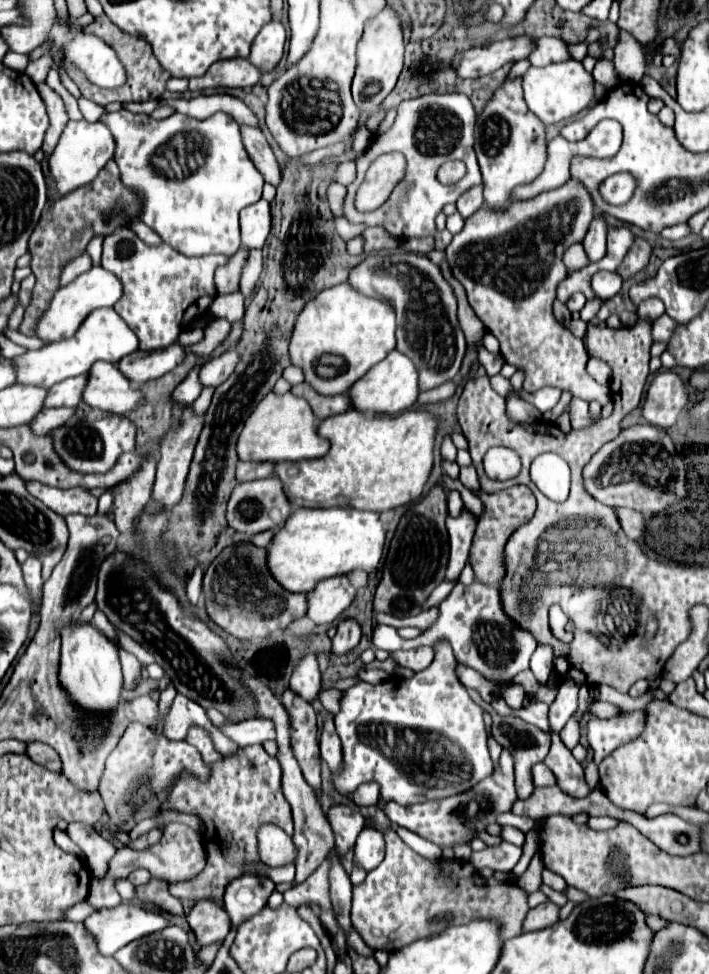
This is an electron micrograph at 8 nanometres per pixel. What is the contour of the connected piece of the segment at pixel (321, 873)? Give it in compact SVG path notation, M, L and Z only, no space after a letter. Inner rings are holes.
M324 862L318 866L300 886L294 886L292 890L284 892L284 900L290 906L302 906L306 902L314 902L322 908L322 926L328 930L330 936L336 934L336 920L332 914L332 904L328 896L328 880L326 880L328 864Z

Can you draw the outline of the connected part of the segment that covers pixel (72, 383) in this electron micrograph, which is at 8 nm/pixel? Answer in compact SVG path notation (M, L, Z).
M80 374L80 376L74 376L70 380L64 380L60 384L54 384L50 388L50 396L46 398L46 408L50 406L72 406L76 408L80 402L82 402L82 394L86 390L86 384L88 384L88 378L90 374Z

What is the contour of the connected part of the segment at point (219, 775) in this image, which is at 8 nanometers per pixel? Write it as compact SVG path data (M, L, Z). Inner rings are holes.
M254 744L254 746L246 746L246 748L238 748L236 754L232 756L224 756L222 760L216 760L210 766L210 776L206 782L202 782L200 778L196 780L194 776L190 776L190 772L184 772L178 780L178 784L172 788L172 794L168 796L168 800L164 802L162 810L180 810L180 812L188 812L188 814L196 814L202 818L204 822L204 830L206 830L206 850L208 850L208 864L202 870L202 874L190 878L188 882L170 882L168 892L174 898L180 900L204 900L204 898L212 898L218 900L222 904L222 896L224 896L224 856L226 860L232 858L228 854L228 848L222 852L220 858L220 842L226 842L226 830L244 830L246 834L246 842L250 844L250 850L246 850L248 854L244 856L244 860L256 860L256 830L260 824L264 822L272 822L276 826L280 826L284 832L288 832L288 836L294 834L294 822L292 822L292 812L290 812L290 804L286 804L286 798L282 794L282 768L280 762L272 756L268 756L262 748L262 744Z

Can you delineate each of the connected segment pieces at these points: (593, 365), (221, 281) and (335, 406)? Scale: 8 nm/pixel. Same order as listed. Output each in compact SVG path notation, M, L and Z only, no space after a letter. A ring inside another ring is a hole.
M592 358L590 362L588 362L588 374L590 376L594 376L594 380L598 382L598 384L608 384L610 382L610 378L612 378L612 372L610 372L610 366L606 364L606 362L602 362L600 358Z
M242 246L230 260L228 266L222 266L222 268L216 268L216 276L214 276L214 282L218 284L218 292L220 294L232 294L232 292L240 292L240 276L242 276L242 270L246 266L246 260L248 260L248 248Z
M308 382L292 386L290 392L296 394L296 396L306 398L308 404L314 408L314 414L316 414L318 420L324 420L324 418L334 416L334 414L342 414L342 412L346 412L346 410L352 408L352 400L350 400L348 394L324 396L324 394L318 394Z

